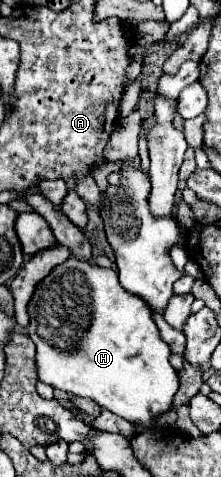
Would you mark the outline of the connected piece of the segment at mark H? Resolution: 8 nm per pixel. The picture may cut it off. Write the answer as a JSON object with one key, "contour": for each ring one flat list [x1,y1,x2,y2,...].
{"contour":[[68,258,38,284,28,306,28,314,28,336,36,344,36,372,40,382,76,398,94,400,100,408,132,422,134,426,144,426,150,432,164,432,156,420,172,410,174,394,180,388,178,374,168,360,170,346,160,338,148,302,126,292,114,270,100,268,78,258]]}

